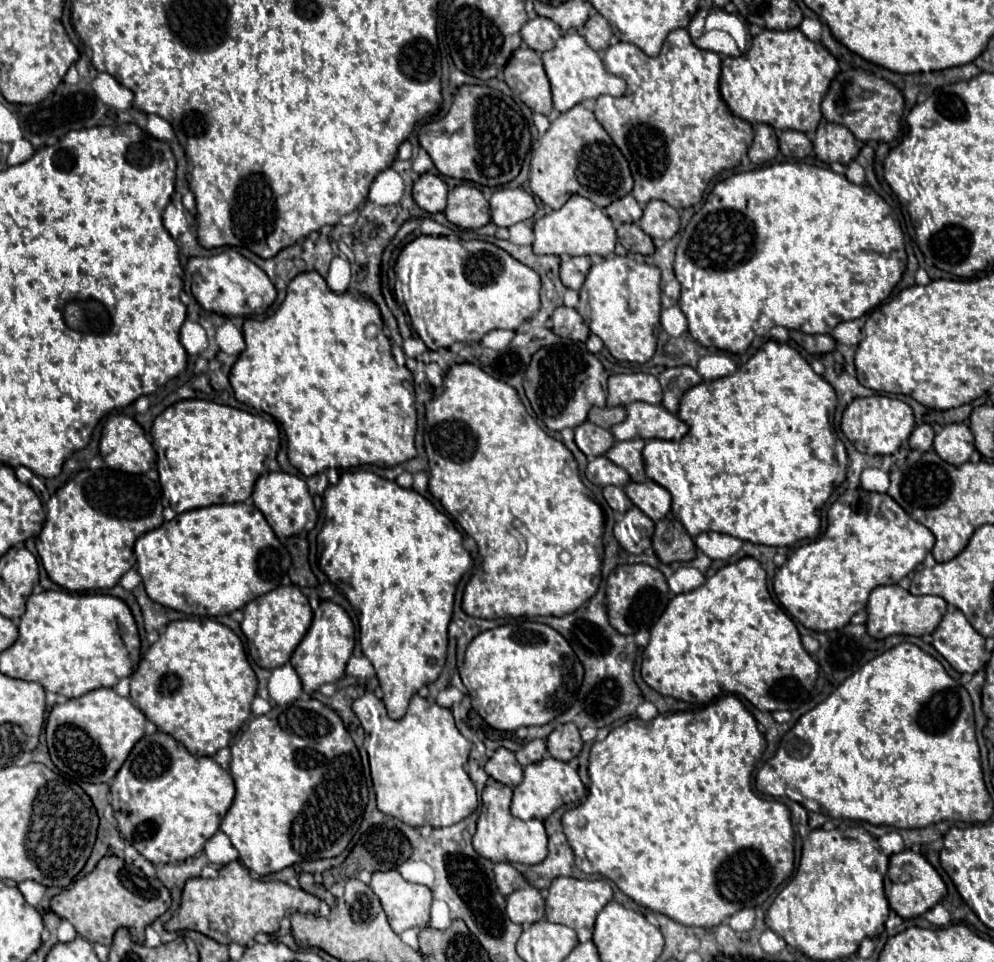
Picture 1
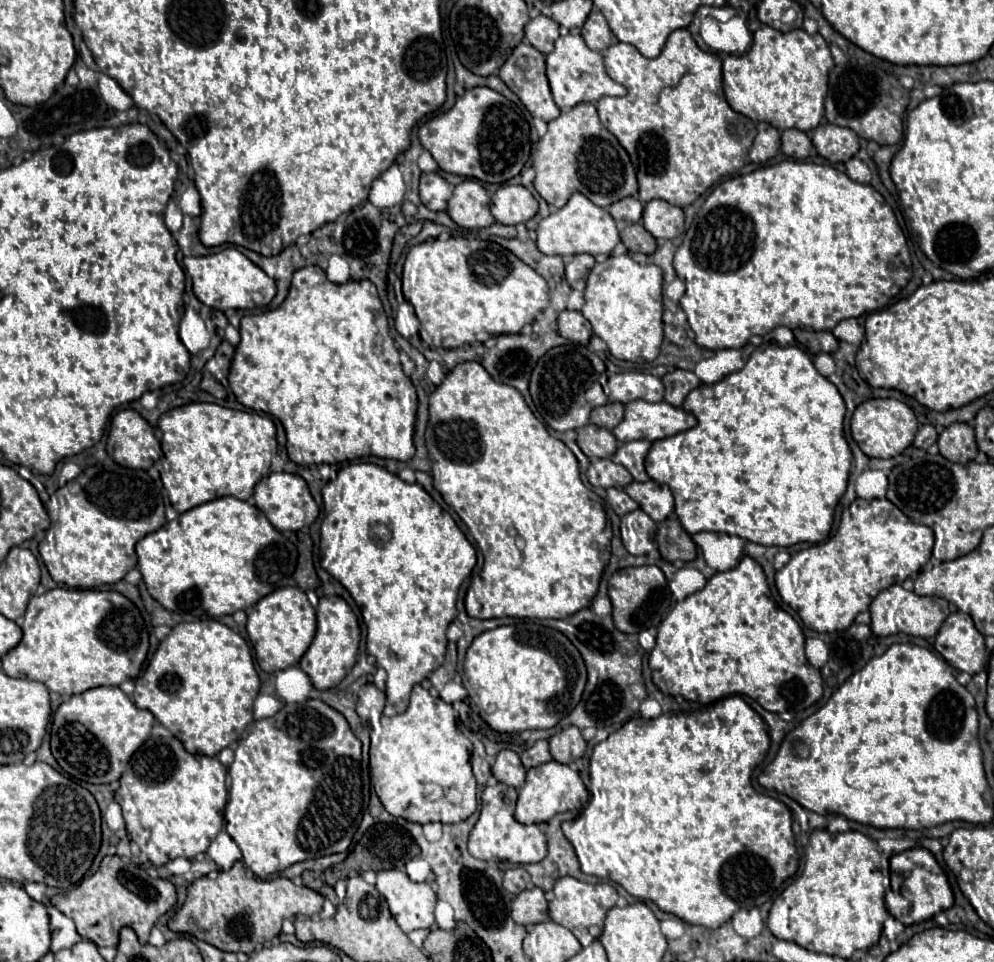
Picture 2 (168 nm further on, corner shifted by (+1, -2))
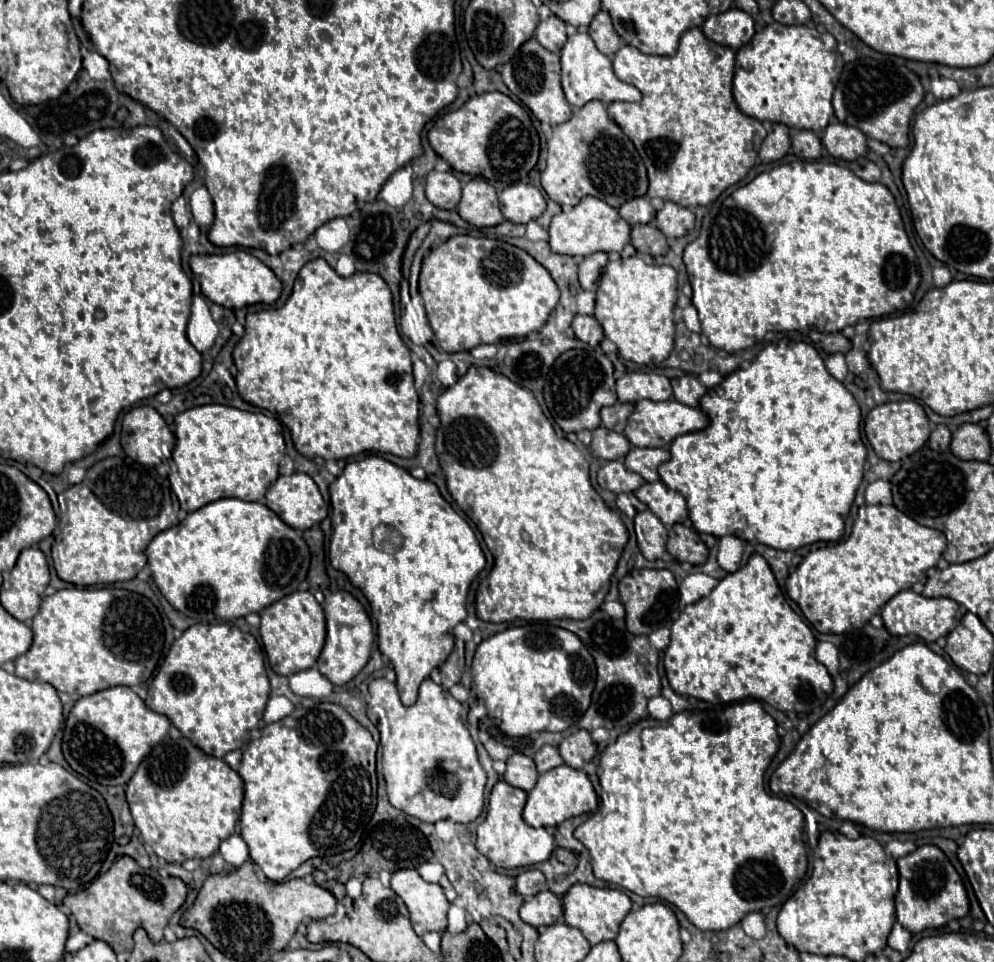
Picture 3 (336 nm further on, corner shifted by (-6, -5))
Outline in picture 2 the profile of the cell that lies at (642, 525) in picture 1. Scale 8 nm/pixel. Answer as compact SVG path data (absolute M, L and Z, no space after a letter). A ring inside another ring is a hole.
M640 508L622 516L622 542L634 556L644 556L656 548L656 522Z

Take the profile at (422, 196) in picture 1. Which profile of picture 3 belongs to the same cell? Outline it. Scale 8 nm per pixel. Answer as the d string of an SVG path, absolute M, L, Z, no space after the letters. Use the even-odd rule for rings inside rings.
M431 171L427 175L427 183L425 183L425 193L427 199L439 207L439 209L455 209L461 197L461 185L455 179L453 173L437 173Z

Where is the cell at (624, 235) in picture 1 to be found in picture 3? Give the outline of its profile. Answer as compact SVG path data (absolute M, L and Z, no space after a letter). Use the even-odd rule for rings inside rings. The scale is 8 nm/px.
M633 225L631 227L631 245L637 249L637 253L649 253L653 257L665 255L669 251L665 235L653 225Z

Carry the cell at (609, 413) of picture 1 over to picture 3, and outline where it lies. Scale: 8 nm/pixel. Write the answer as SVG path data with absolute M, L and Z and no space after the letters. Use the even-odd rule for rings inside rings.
M615 403L611 407L601 409L601 425L621 433L625 429L627 417L633 413L633 403Z

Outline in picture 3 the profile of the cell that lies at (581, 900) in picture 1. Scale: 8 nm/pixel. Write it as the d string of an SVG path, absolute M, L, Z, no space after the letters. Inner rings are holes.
M575 883L563 895L563 917L565 917L565 923L571 927L577 927L591 945L597 945L601 941L617 937L619 925L623 917L631 911L631 905L633 905L631 899L623 891L599 889L585 883Z

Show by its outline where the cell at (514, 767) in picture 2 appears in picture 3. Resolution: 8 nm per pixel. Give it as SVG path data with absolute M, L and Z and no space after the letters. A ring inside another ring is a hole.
M515 753L507 759L507 771L503 775L503 779L513 785L513 787L519 787L523 791L531 791L535 787L535 781L537 781L537 769L535 769L535 763L531 757L527 755L521 755L521 753Z

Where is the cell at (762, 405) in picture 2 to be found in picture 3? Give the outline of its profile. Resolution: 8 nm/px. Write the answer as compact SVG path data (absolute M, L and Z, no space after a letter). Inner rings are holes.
M787 337L777 343L767 345L747 369L729 373L717 387L709 389L701 397L699 407L709 417L709 427L695 431L695 433L679 435L669 447L671 459L661 463L657 469L661 481L669 489L675 489L685 497L687 509L689 509L689 519L699 533L709 533L715 537L737 535L743 541L757 541L757 543L769 545L773 549L783 549L783 551L799 549L799 547L815 543L815 541L839 541L841 539L843 529L845 529L845 517L849 515L851 503L855 499L855 491L863 479L863 463L865 463L867 451L865 451L865 445L863 445L861 433L859 433L859 423L861 423L859 405L855 405L855 399L851 397L851 393L847 393L847 389L835 377L831 377L827 373L823 359L819 357L819 353L813 345L807 345L803 341L793 341Z

